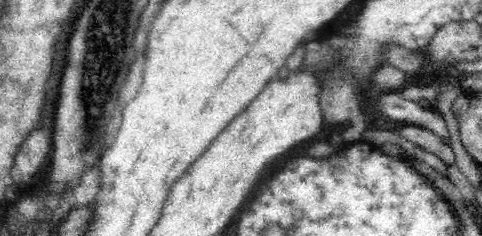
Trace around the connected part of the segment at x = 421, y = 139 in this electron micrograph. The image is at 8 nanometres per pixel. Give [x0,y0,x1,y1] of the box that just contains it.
[396,124,455,165]

